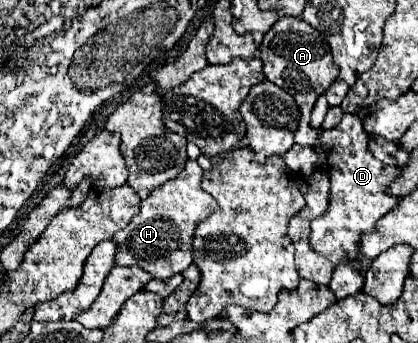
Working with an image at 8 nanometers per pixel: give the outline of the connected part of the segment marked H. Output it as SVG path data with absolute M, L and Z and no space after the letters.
M187 160L179 176L167 180L161 188L155 188L145 200L141 200L139 214L121 232L117 232L117 236L113 236L113 242L117 244L117 266L139 266L153 278L167 280L169 276L183 272L193 262L193 230L217 208L213 196L199 186L201 174L201 166Z

